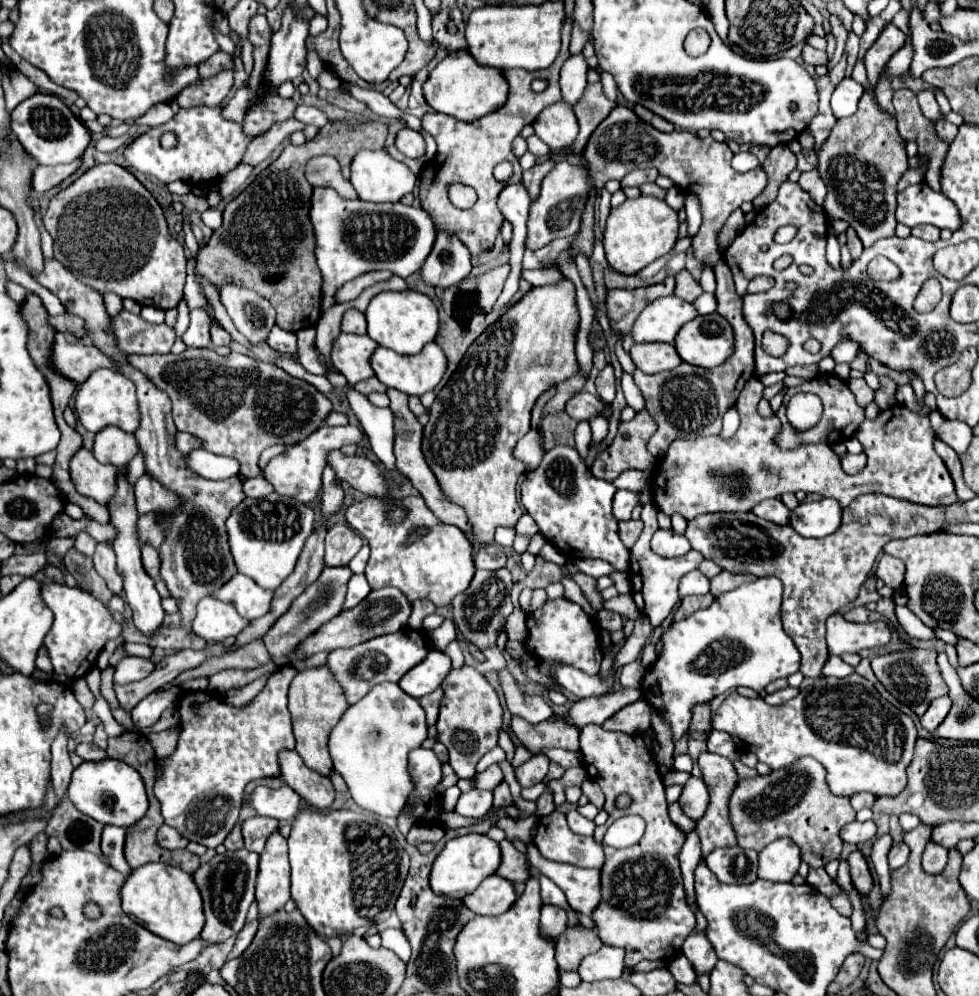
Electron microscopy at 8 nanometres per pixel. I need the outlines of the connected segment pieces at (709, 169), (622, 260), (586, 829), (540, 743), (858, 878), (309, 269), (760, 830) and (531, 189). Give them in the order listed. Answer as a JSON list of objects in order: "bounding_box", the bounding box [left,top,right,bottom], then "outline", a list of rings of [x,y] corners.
[{"bounding_box":[584,105,766,269],"outline":[[[616,105],[610,115],[596,127],[584,149],[584,157],[588,159],[590,181],[598,189],[602,189],[610,179],[620,181],[636,167],[656,167],[660,175],[672,179],[678,189],[696,195],[702,211],[702,225],[698,235],[692,239],[692,251],[700,263],[700,269],[714,267],[722,259],[718,253],[716,235],[728,215],[736,211],[744,201],[758,197],[758,193],[762,193],[766,187],[766,173],[762,167],[756,167],[748,173],[738,173],[732,169],[730,161],[734,153],[726,141],[718,143],[712,137],[698,139],[694,133],[680,129],[674,129],[672,133],[656,131],[654,127],[640,121],[628,105]]]},{"bounding_box":[604,197,678,275],"outline":[[[656,197],[626,199],[620,207],[612,209],[604,229],[604,249],[610,267],[622,275],[636,275],[654,259],[666,255],[678,237],[678,215]]]},{"bounding_box":[566,809,594,835],"outline":[[[570,809],[566,813],[566,819],[568,819],[568,825],[574,833],[578,833],[578,835],[592,835],[594,833],[594,821],[582,817],[576,809]]]},{"bounding_box":[512,717,580,755],"outline":[[[512,717],[512,731],[522,745],[530,749],[532,755],[538,755],[542,749],[568,749],[580,751],[580,731],[564,721],[544,721],[542,725],[530,725],[520,717]]]},{"bounding_box":[848,851,874,893],"outline":[[[854,851],[850,853],[848,857],[850,861],[850,875],[852,875],[852,883],[856,885],[856,889],[860,893],[870,893],[872,887],[874,887],[874,881],[872,881],[872,873],[868,869],[868,861],[866,857],[862,855],[862,851]]]},{"bounding_box":[198,119,388,331],"outline":[[[338,119],[322,127],[312,141],[298,147],[286,145],[280,157],[226,205],[222,227],[198,251],[198,277],[210,281],[216,289],[234,283],[256,291],[272,303],[276,325],[284,331],[314,327],[322,315],[322,277],[314,255],[316,237],[310,221],[312,193],[304,167],[316,155],[330,155],[342,163],[342,175],[348,179],[354,153],[358,149],[382,149],[386,135],[388,125],[382,121],[350,125],[346,119]]]},{"bounding_box":[728,757,856,867],"outline":[[[800,757],[794,765],[772,771],[770,775],[762,775],[762,777],[758,775],[754,779],[738,781],[728,805],[730,821],[738,837],[738,847],[762,851],[774,839],[790,837],[800,847],[802,861],[806,861],[810,867],[824,867],[828,861],[836,859],[844,845],[840,837],[840,829],[856,819],[856,811],[852,809],[848,797],[838,797],[830,793],[824,777],[826,777],[826,769],[822,769],[818,761],[814,761],[812,757]]]},{"bounding_box":[522,159,556,199],"outline":[[[548,159],[548,161],[538,163],[538,165],[534,165],[532,169],[524,171],[522,183],[526,185],[526,189],[528,189],[528,193],[532,195],[532,199],[536,199],[536,197],[538,197],[538,191],[540,191],[540,183],[542,183],[542,179],[544,179],[544,177],[546,177],[546,173],[548,173],[548,171],[552,171],[554,167],[556,167],[556,163],[554,163],[552,159]]]}]

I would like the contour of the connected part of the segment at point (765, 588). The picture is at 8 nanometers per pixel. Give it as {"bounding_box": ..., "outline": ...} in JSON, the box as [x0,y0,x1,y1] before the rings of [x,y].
{"bounding_box":[642,577,800,741],"outline":[[[762,577],[718,595],[710,607],[672,623],[664,631],[664,651],[646,671],[658,679],[660,693],[648,693],[648,679],[642,689],[646,701],[670,723],[674,741],[688,731],[692,705],[740,685],[762,691],[768,683],[798,671],[800,653],[782,626],[782,594],[783,585],[777,577]]]}

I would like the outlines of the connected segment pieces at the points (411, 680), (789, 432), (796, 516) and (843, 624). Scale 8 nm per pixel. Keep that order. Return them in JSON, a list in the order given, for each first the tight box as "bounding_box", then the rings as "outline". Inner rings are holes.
[{"bounding_box":[400,649,450,697],"outline":[[[432,649],[424,661],[420,661],[414,669],[410,669],[402,679],[400,679],[400,687],[402,691],[406,691],[410,697],[424,697],[428,693],[432,693],[448,675],[450,671],[450,659],[442,653]]]},{"bounding_box":[776,373,864,449],"outline":[[[820,373],[818,377],[814,377],[814,379],[810,379],[810,381],[804,381],[804,383],[798,385],[798,387],[788,389],[786,395],[784,395],[784,401],[782,401],[782,405],[780,405],[778,413],[776,413],[776,417],[782,421],[782,433],[778,435],[778,441],[780,441],[780,445],[782,445],[784,449],[792,449],[794,445],[802,445],[802,443],[826,443],[826,445],[832,445],[832,443],[838,443],[838,441],[844,441],[844,439],[852,437],[852,435],[856,433],[858,425],[864,421],[864,409],[858,407],[852,391],[848,389],[848,385],[846,385],[842,379],[838,379],[834,373]],[[798,391],[810,391],[810,393],[818,395],[818,397],[822,399],[822,405],[824,405],[824,415],[822,415],[822,419],[818,421],[818,425],[814,425],[812,429],[802,431],[802,433],[798,433],[798,431],[788,423],[788,419],[786,419],[786,405],[788,405],[788,401],[790,401],[790,397],[796,395]]]},{"bounding_box":[790,499,842,537],"outline":[[[822,499],[816,503],[800,503],[792,509],[790,527],[802,537],[826,537],[840,525],[842,509],[834,499]]]},{"bounding_box":[826,613,892,655],"outline":[[[834,613],[826,619],[826,631],[830,655],[860,653],[864,649],[888,645],[892,639],[892,631],[886,621],[852,623],[840,613]]]}]

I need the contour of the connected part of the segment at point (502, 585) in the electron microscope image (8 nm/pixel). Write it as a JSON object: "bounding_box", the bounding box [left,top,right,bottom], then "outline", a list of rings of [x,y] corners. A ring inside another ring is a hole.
{"bounding_box":[452,569,514,651],"outline":[[[498,569],[494,573],[490,573],[490,571],[476,571],[470,587],[452,601],[454,623],[458,625],[460,637],[468,645],[474,645],[480,651],[490,649],[490,647],[496,645],[498,635],[504,631],[506,619],[514,611],[514,605],[512,605],[512,599],[510,599],[512,585],[514,585],[514,581],[510,577],[508,569]]]}

